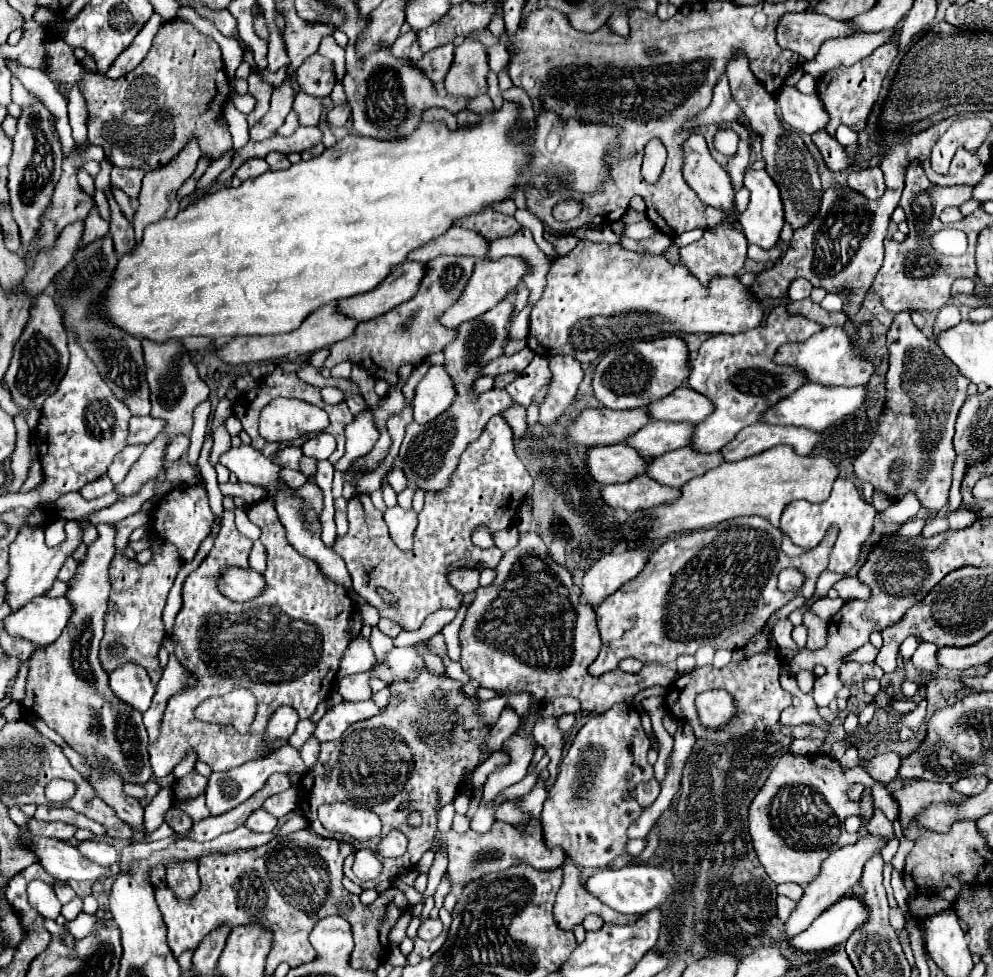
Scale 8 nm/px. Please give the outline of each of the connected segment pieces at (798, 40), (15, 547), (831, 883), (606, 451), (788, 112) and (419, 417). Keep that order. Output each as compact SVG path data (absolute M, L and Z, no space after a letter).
M812 10L800 14L788 12L780 16L780 22L776 26L776 42L806 60L812 60L824 40L850 36L852 32L854 30L848 22L838 22Z
M68 520L66 522L66 542L62 542L56 548L48 548L44 544L44 532L38 527L28 526L24 524L20 528L20 534L16 536L16 540L10 546L10 576L4 582L6 584L6 602L10 602L12 610L16 610L18 606L24 606L28 600L46 594L46 590L52 586L52 582L56 580L56 574L62 566L62 562L74 552L74 548L80 544L82 540L82 528L76 520Z
M868 834L868 836L860 838L856 844L850 844L850 846L844 846L844 848L832 852L832 854L828 856L828 860L822 862L822 868L820 868L818 878L816 878L814 882L810 882L810 884L804 888L802 898L800 898L800 900L796 902L796 906L792 908L790 918L788 918L786 924L784 924L786 936L792 938L792 936L804 932L804 930L822 914L822 910L826 910L828 906L832 906L832 902L836 902L836 900L840 900L842 896L846 896L846 894L856 886L856 882L860 880L860 870L864 868L866 860L872 858L874 854L880 854L880 850L886 846L888 840L890 840L890 838L880 838L880 836Z
M626 444L592 446L586 450L586 470L598 484L628 482L636 474L646 472L646 460L642 460L634 448Z
M784 86L778 92L778 102L784 122L800 132L814 134L828 126L828 112L816 94L804 96L796 88Z
M432 364L420 384L416 386L416 396L412 400L414 420L426 424L442 414L456 398L454 384L440 364Z

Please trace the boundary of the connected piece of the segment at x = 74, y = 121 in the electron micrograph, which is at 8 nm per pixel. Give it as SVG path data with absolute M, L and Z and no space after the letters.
M72 88L72 94L68 96L68 114L70 114L70 126L74 132L74 140L80 148L84 148L88 144L88 138L86 138L86 102L76 88Z

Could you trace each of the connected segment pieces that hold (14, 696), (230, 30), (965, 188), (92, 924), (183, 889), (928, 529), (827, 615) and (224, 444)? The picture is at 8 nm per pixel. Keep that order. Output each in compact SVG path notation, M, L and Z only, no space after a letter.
M28 660L28 662L24 662L24 664L21 664L20 666L19 675L10 692L12 702L19 703L25 696L26 676L28 674L29 667L30 660Z
M194 4L194 10L200 12L204 18L212 20L212 22L216 24L216 28L218 28L224 36L236 38L236 40L240 42L240 46L242 46L242 52L246 52L246 44L244 44L244 40L242 40L240 34L238 34L236 20L234 20L234 16L232 16L228 10L208 10L208 8L202 6L202 4Z
M912 162L906 172L906 188L900 200L900 206L906 212L906 222L910 226L910 232L906 240L900 242L884 242L886 256L880 272L876 274L870 290L880 294L884 300L884 306L890 312L900 312L900 310L938 310L934 308L934 302L938 296L944 292L944 300L948 302L948 290L954 280L960 278L960 256L958 258L948 258L940 256L932 250L930 238L944 228L940 222L940 212L946 206L960 206L966 200L972 198L973 187L967 184L953 185L947 187L934 186L928 182L924 176L924 170L920 168L918 162Z
M80 912L76 920L66 922L66 928L74 938L86 938L86 934L90 934L98 924L100 924L98 916L90 916L90 914Z
M198 860L170 862L166 866L166 883L182 900L192 898L200 888Z
M937 517L925 525L922 530L922 535L927 538L934 534L944 532L948 528L948 517Z
M824 596L824 598L820 598L820 600L816 600L810 608L822 618L822 620L830 620L840 608L842 608L842 604L844 604L844 600L842 598L836 598L836 600L832 600L832 598L828 598L828 596Z
M220 424L220 427L213 433L213 447L210 454L210 463L215 466L219 463L220 456L226 452L231 446L231 436L226 430L225 424Z

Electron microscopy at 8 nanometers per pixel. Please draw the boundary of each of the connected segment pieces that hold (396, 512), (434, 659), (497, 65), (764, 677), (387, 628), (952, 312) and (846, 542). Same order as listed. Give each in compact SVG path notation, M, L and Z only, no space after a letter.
M394 506L394 508L388 508L384 512L384 520L390 528L390 536L394 538L394 542L404 550L408 550L412 546L412 534L414 534L414 528L416 528L416 512L414 510L404 510L400 506Z
M426 654L426 656L424 656L424 661L430 673L434 675L446 673L442 660L437 655L430 654L430 656L428 656L428 654Z
M492 46L492 48L488 48L488 56L490 56L490 70L492 72L496 72L496 74L500 74L506 66L508 66L508 50L506 50L506 46L502 48L502 46Z
M756 654L756 656L744 656L738 662L730 662L724 668L714 668L714 666L702 666L692 670L690 674L682 674L670 688L666 694L666 704L670 708L670 712L676 718L688 720L692 726L700 720L696 718L696 704L694 698L710 688L724 688L732 694L738 712L736 718L728 720L726 726L726 734L730 738L736 736L744 736L750 730L764 730L768 724L776 724L780 718L780 712L792 704L792 694L786 692L780 686L780 660L776 654Z
M382 618L382 620L378 622L378 630L382 630L382 634L386 634L386 636L390 636L390 638L396 638L396 636L402 632L402 628L396 626L396 622L392 622L392 620L388 620L388 618Z
M952 304L940 308L938 316L936 316L936 322L934 322L934 328L932 328L932 338L936 338L940 332L956 326L960 322L960 310Z
M839 477L834 482L831 494L826 502L820 502L820 504L810 504L806 500L790 502L782 512L780 528L792 538L792 542L796 546L810 550L822 542L822 538L826 536L830 526L836 526L838 528L838 542L830 550L828 570L836 572L836 574L846 574L858 562L860 546L868 540L868 536L872 532L874 516L876 516L874 506L864 502L859 488L852 481Z

